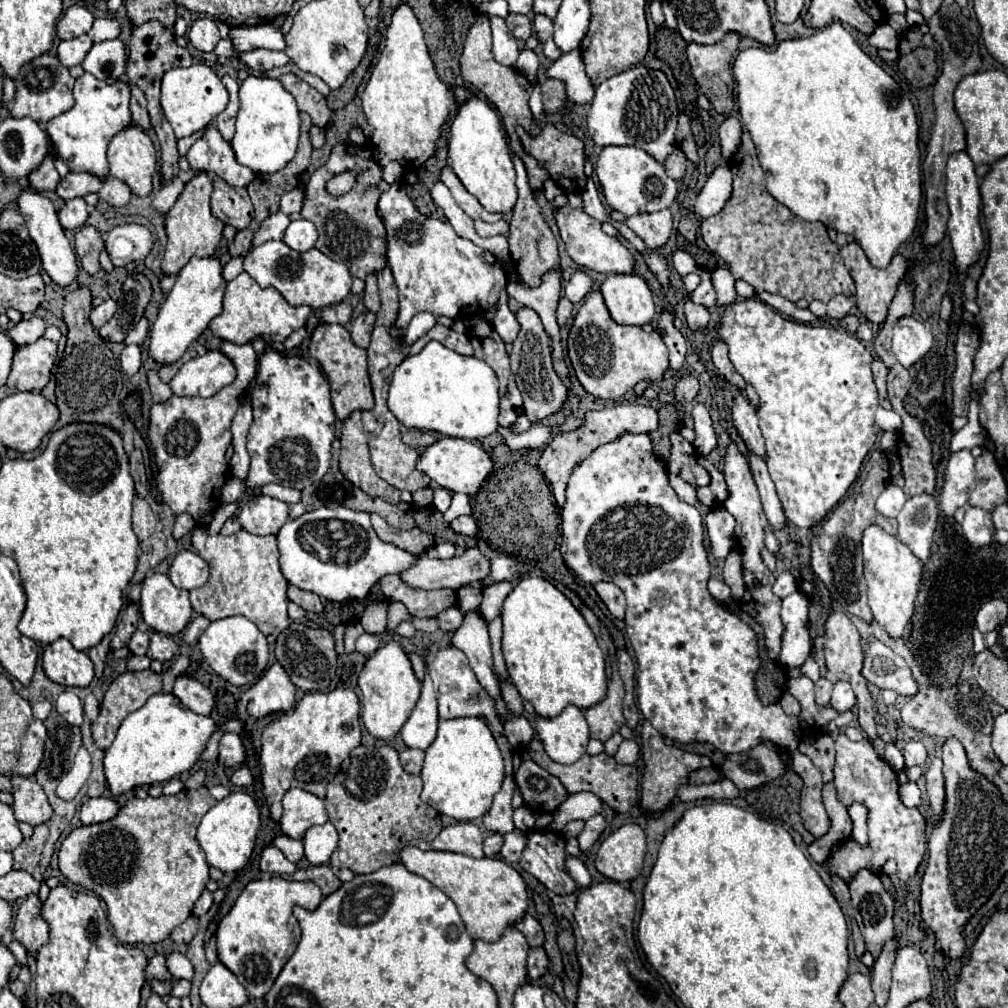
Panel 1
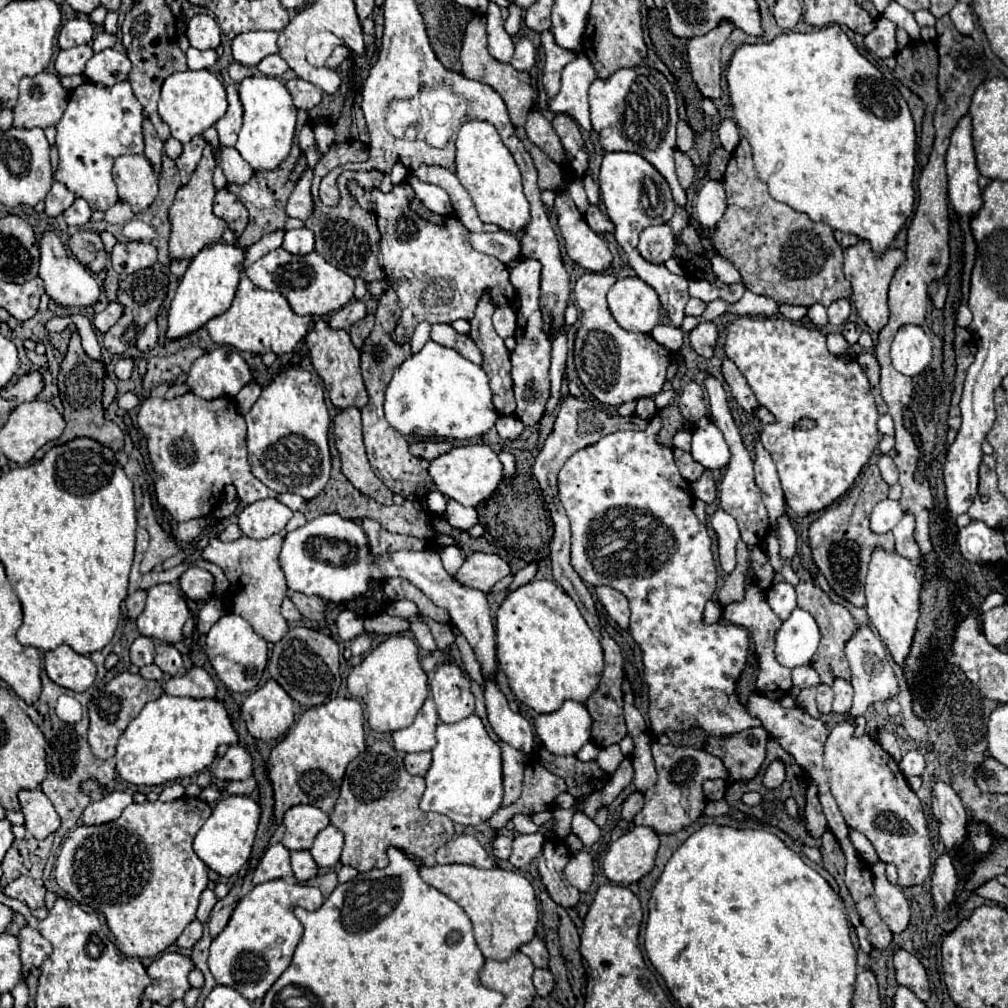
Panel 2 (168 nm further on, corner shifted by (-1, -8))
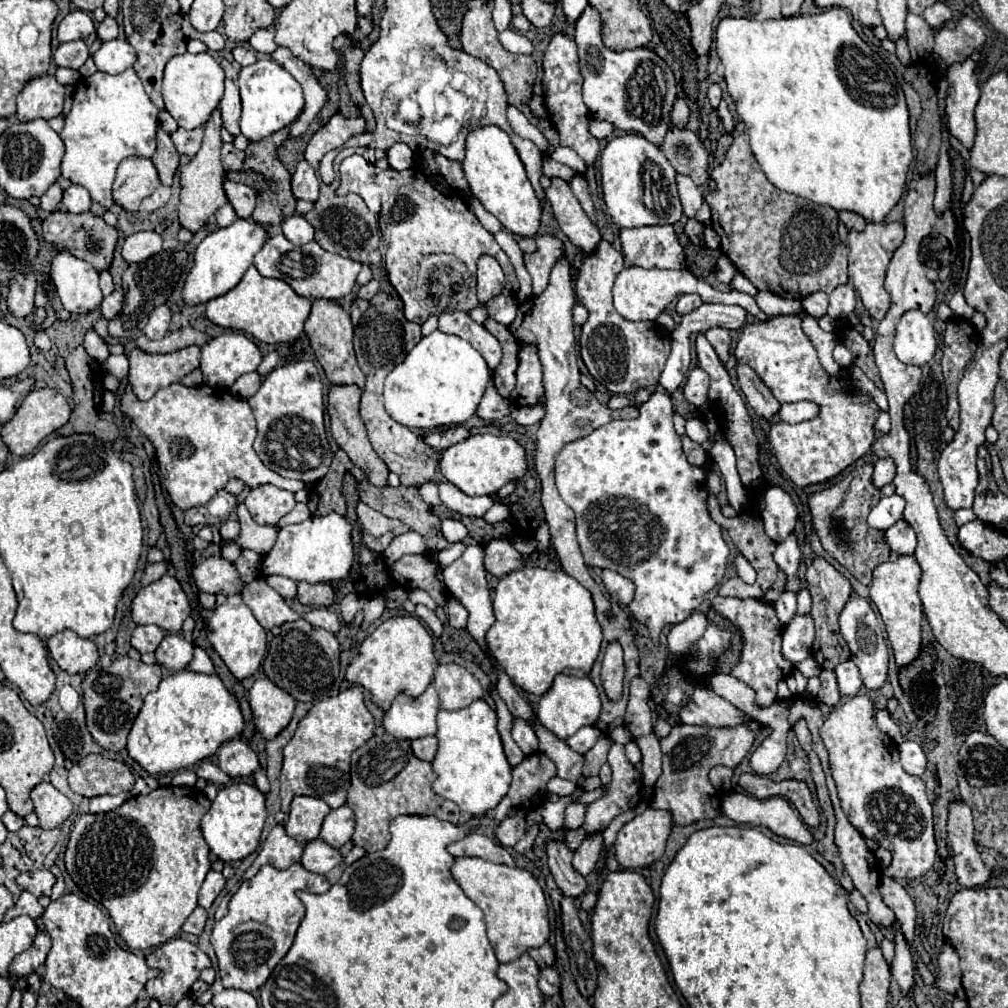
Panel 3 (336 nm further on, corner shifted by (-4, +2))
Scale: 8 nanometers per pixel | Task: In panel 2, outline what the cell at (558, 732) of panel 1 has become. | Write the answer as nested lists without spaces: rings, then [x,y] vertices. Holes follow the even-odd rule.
[[[565,701],[561,709],[537,715],[535,729],[541,743],[553,755],[577,755],[591,739],[591,717],[585,705]]]

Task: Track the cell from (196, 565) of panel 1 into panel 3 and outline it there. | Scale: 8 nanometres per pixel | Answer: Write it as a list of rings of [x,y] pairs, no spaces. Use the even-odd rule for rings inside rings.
[[[208,557],[206,561],[202,561],[194,569],[194,579],[198,589],[204,593],[236,595],[244,589],[244,583],[234,563],[224,557]]]

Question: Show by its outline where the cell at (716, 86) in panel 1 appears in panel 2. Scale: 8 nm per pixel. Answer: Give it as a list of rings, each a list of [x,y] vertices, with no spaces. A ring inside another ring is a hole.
[[[729,21],[721,23],[717,29],[703,37],[693,37],[687,43],[689,67],[693,81],[697,83],[703,97],[717,101],[721,99],[721,49],[729,41],[733,25]]]

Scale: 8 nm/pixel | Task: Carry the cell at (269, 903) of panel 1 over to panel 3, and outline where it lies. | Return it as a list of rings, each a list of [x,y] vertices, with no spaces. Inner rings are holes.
[[[298,863],[282,871],[272,865],[264,865],[252,879],[240,883],[228,903],[228,913],[216,921],[210,939],[220,961],[220,979],[226,989],[240,989],[248,993],[260,989],[276,963],[288,953],[296,929],[304,919],[304,903],[296,895],[298,889],[326,893],[330,883],[324,875],[312,873]]]

